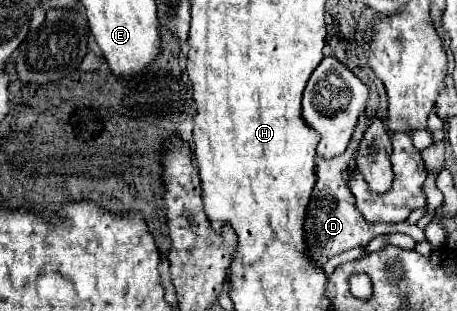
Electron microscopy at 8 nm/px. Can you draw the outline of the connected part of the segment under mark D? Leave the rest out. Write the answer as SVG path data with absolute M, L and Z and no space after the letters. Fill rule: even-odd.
M361 116L354 130L353 137L345 154L333 158L333 160L319 160L317 158L317 182L311 192L311 202L305 214L305 242L307 242L307 256L313 260L315 266L323 268L333 256L351 250L351 248L363 248L367 246L375 236L379 234L404 233L411 236L416 243L425 240L425 234L417 225L409 225L406 222L397 224L369 224L361 216L361 212L355 208L355 198L347 188L347 166L351 160L356 158L360 142L370 120Z

